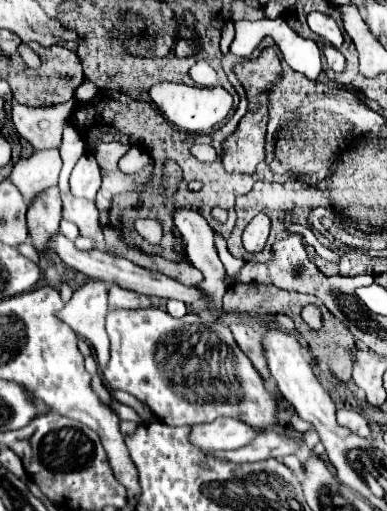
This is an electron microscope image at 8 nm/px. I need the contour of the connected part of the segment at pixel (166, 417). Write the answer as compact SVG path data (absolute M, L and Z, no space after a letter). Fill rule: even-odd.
M149 307L149 309L113 309L107 313L107 335L111 341L111 361L105 367L103 381L109 389L125 389L143 401L153 415L171 425L199 425L209 423L217 417L229 415L243 419L253 427L273 427L277 423L275 397L265 389L261 375L253 369L251 361L239 351L229 327L221 321L207 323L195 313L187 313L177 319L167 311Z

